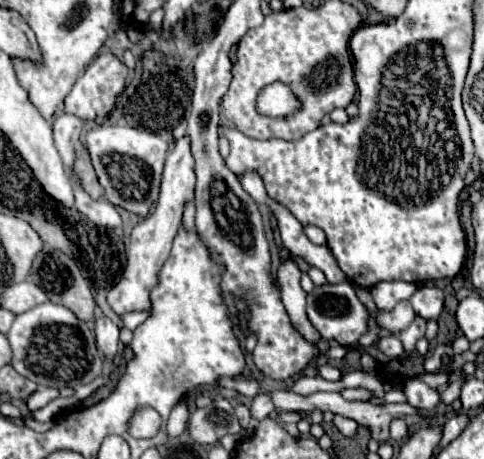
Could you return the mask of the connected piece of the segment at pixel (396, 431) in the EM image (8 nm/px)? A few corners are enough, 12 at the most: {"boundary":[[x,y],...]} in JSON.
{"boundary":[[405,420],[391,422],[391,438],[403,440],[409,432]]}

